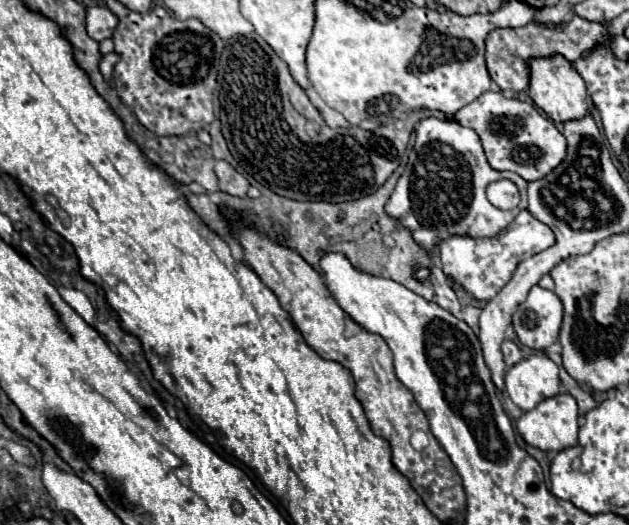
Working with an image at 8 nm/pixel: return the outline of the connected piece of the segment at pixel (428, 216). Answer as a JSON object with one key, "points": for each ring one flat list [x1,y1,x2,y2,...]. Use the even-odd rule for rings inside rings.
{"points":[[424,119,416,125,416,143,408,157,408,165,384,209,396,223,408,227,416,243,432,255,432,249,452,235,476,239,504,231,518,211,526,209,526,183,528,181,516,173,494,171,472,129,462,127,458,121],[498,179,510,179,520,189,520,205,516,209,502,211,486,199,486,187]]}

